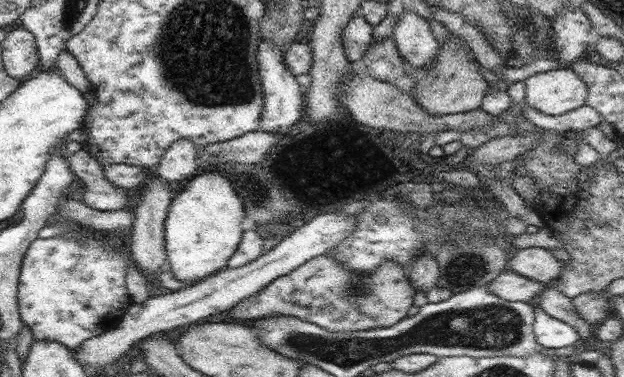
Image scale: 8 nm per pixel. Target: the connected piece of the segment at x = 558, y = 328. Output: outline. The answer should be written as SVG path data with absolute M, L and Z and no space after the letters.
M539 305L534 306L535 321L533 333L541 346L548 349L564 349L580 338L578 330L558 318L552 318Z

